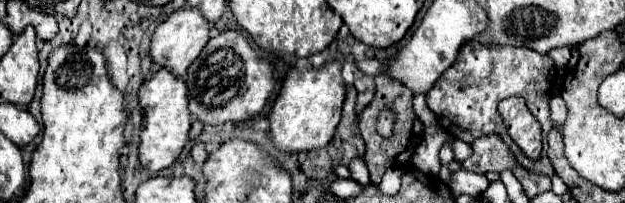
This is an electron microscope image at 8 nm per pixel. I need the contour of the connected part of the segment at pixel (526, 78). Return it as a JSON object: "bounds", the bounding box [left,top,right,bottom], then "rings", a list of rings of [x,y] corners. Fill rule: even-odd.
{"bounds":[427,41,553,143],"rings":[[[469,41],[461,47],[457,61],[431,87],[427,95],[427,105],[449,135],[465,143],[473,143],[477,137],[485,137],[489,133],[495,133],[503,139],[509,135],[505,133],[505,123],[499,115],[499,103],[507,97],[519,95],[527,99],[527,105],[535,119],[539,119],[545,137],[553,129],[549,117],[551,69],[553,59],[549,55],[533,53],[533,49],[511,45],[485,47],[481,43]]]}

